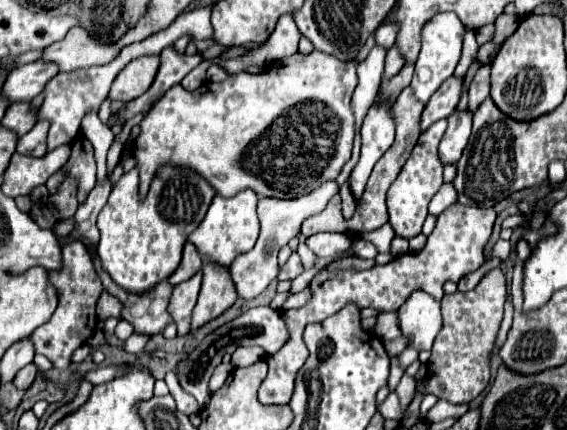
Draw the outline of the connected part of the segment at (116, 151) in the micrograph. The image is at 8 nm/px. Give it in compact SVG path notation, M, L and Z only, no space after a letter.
M114 142L110 147L107 154L107 170L108 172L113 171L116 165L120 161L122 153L123 143Z

